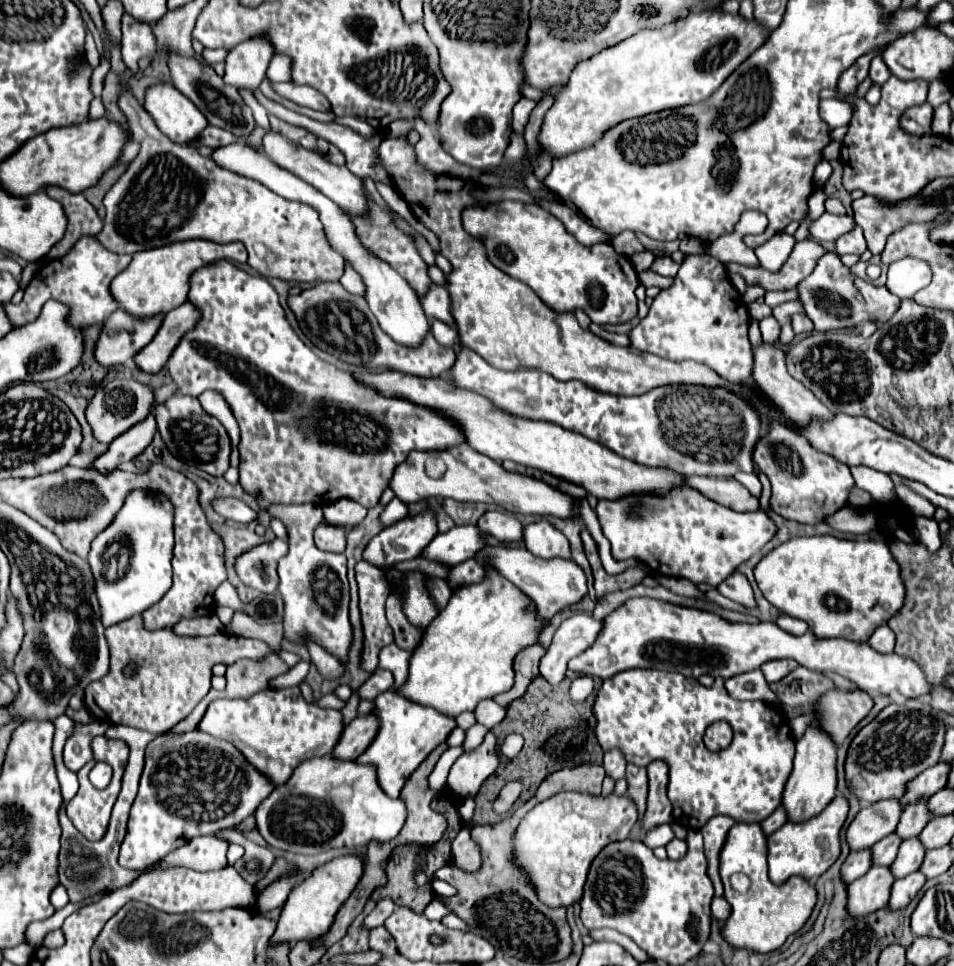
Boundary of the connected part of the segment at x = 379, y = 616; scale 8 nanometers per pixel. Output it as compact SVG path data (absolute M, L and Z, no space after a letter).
M359 562L355 566L355 574L359 584L361 622L365 630L365 648L361 666L367 672L375 672L381 648L393 642L393 632L385 618L385 600L391 588L385 578L385 572L381 568L369 566L367 562Z

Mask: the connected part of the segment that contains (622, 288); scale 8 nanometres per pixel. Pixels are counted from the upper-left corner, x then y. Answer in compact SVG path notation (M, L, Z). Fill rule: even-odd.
M501 202L499 206L483 208L467 208L463 212L463 226L473 236L483 236L487 246L489 260L503 270L505 274L525 282L551 310L557 312L575 312L583 310L595 324L623 324L637 316L637 298L635 288L639 284L637 272L631 266L629 258L619 256L611 244L593 244L583 246L575 240L573 234L569 234L561 220L557 220L553 214L543 210L537 204L523 204L523 202Z

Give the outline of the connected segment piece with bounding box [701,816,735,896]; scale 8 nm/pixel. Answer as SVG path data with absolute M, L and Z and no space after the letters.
M713 816L703 828L701 834L705 838L705 858L707 858L707 876L713 882L715 894L723 896L723 884L719 880L719 862L717 862L717 854L725 842L725 834L729 832L729 828L735 824L733 818L729 816Z

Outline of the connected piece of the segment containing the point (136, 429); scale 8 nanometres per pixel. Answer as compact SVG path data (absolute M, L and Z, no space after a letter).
M151 412L143 422L135 424L131 430L117 436L109 444L109 450L101 458L97 458L97 462L93 462L93 466L99 470L113 470L113 468L117 468L119 462L127 462L127 460L139 456L151 444L155 432L157 432L155 412Z

